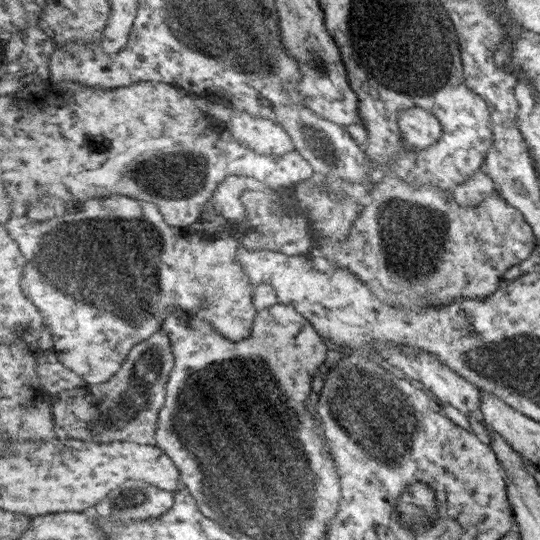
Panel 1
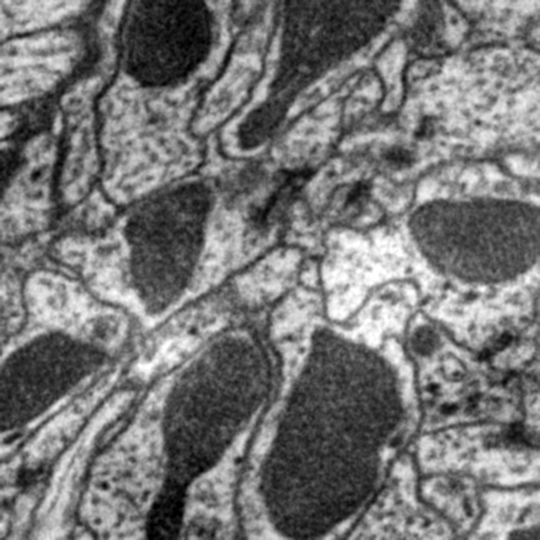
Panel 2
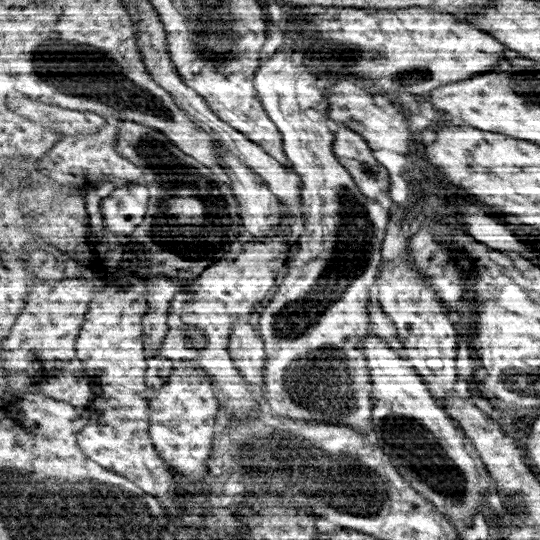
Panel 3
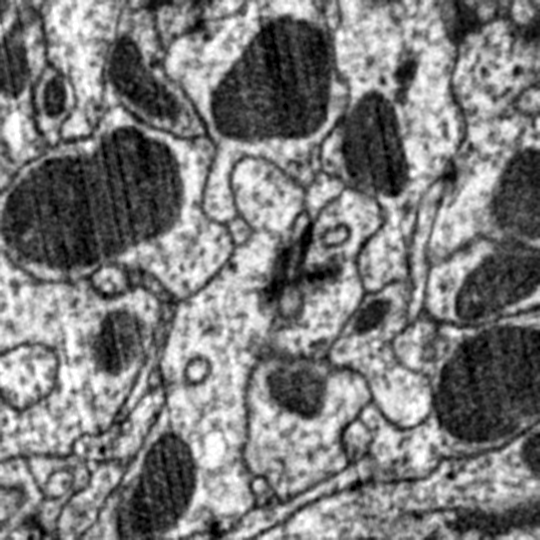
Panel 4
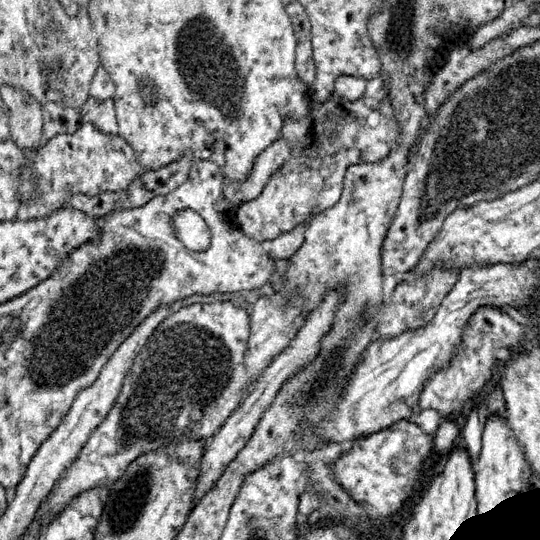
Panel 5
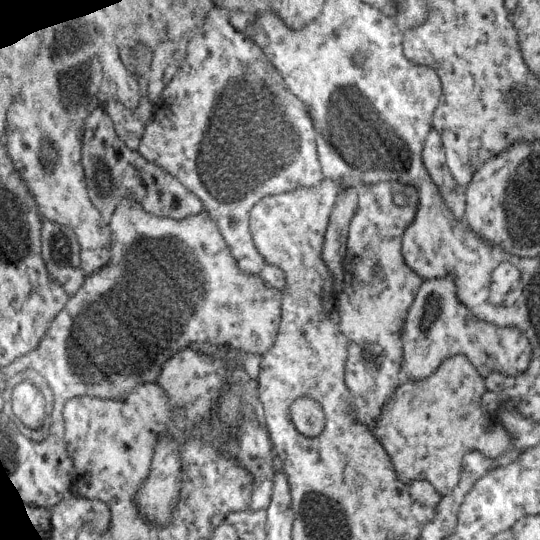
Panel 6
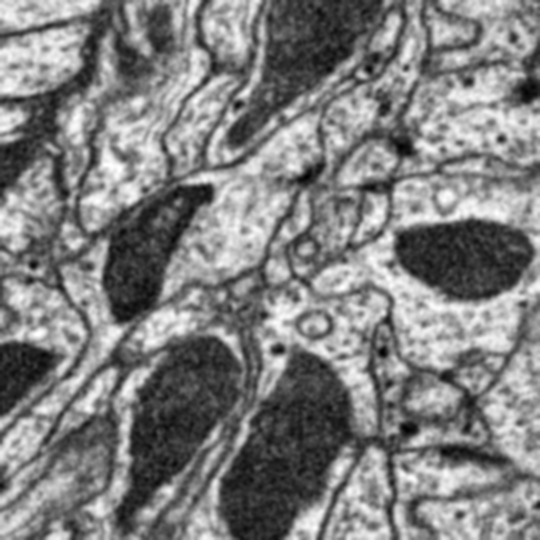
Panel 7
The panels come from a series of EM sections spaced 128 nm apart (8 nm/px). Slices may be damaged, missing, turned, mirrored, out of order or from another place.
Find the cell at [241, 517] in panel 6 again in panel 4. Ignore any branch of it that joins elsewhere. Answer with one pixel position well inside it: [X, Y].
[98, 448]

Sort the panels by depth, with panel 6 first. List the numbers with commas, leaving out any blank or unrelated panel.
6, 4, 1, 2, 7, 5, 3

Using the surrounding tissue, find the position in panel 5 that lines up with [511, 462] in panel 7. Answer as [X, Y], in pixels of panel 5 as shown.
[10, 104]

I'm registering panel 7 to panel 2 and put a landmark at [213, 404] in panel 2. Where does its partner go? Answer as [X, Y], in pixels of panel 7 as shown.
[175, 412]

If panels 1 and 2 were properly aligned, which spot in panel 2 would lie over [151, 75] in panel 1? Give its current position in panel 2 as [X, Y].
[412, 58]

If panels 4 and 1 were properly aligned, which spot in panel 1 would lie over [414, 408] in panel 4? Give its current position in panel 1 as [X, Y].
[435, 119]

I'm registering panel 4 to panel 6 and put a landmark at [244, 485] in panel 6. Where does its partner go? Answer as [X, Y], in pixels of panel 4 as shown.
[111, 406]

